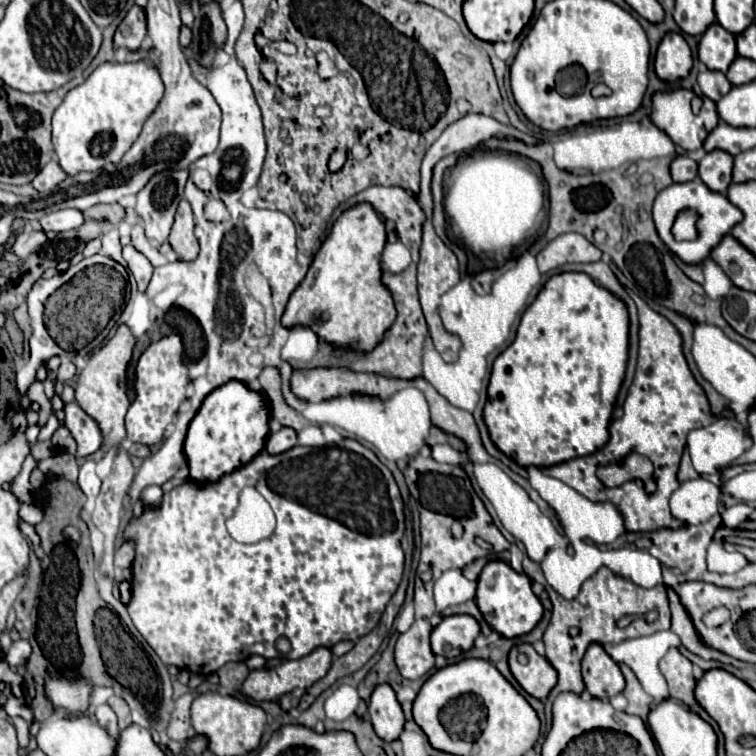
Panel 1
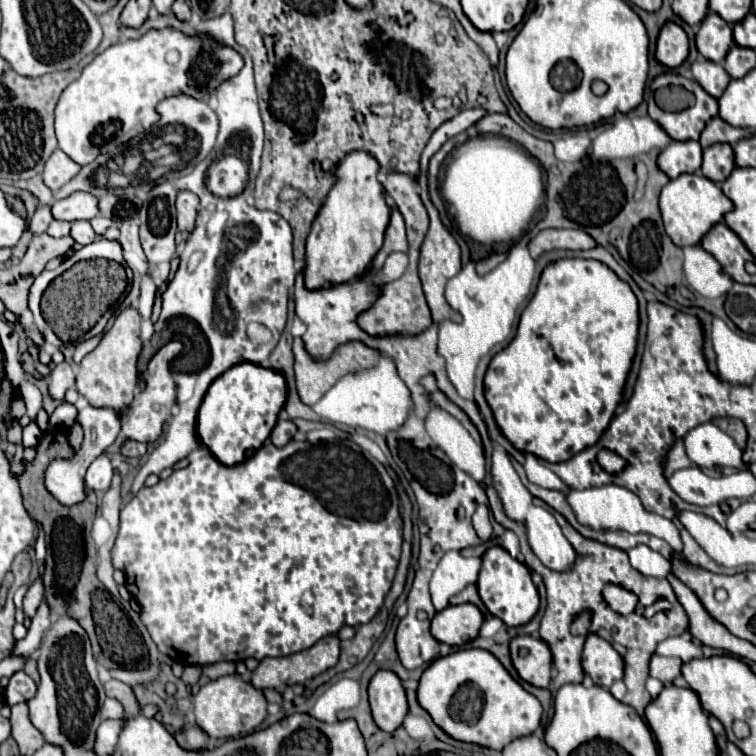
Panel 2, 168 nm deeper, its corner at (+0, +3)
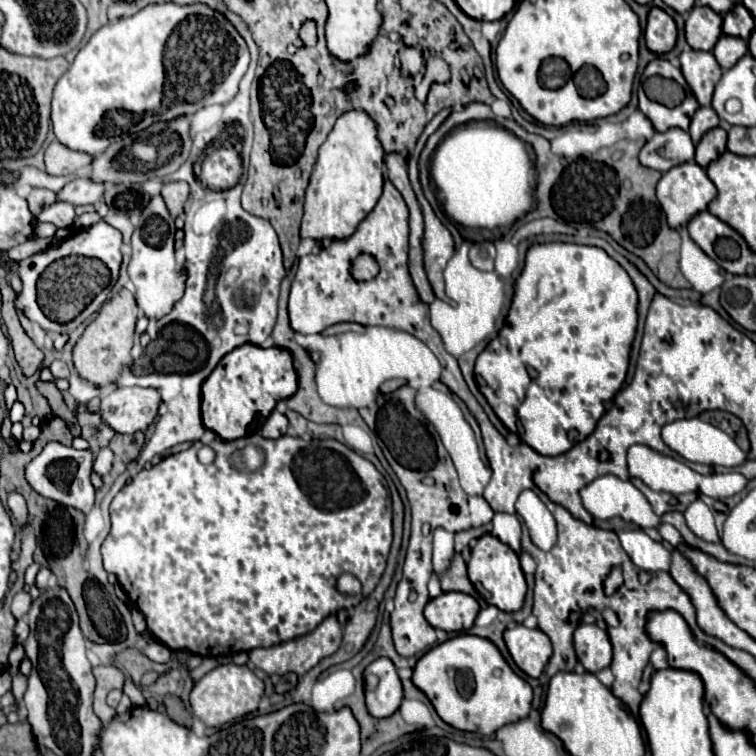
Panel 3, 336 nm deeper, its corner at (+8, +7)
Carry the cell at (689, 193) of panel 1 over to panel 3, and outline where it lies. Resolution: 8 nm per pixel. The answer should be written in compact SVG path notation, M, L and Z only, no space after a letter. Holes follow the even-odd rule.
M686 161L662 175L656 187L656 195L668 217L668 223L672 225L672 229L676 229L680 225L686 225L698 211L704 211L708 207L708 203L716 197L716 185L708 179L706 171L696 161Z

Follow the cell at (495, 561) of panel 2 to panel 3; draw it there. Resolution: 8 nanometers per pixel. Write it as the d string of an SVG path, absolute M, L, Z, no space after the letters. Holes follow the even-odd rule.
M486 533L478 539L468 559L468 577L472 583L482 583L482 587L488 591L488 595L484 595L486 603L496 605L502 611L518 611L522 607L526 597L526 581L518 563L518 555L498 537Z

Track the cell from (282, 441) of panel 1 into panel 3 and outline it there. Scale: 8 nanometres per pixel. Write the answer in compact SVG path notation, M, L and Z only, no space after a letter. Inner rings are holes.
M276 409L270 413L270 417L264 421L264 425L262 425L262 437L266 437L266 439L276 439L276 437L282 437L282 435L286 435L286 429L288 429L288 419L286 419L286 415L282 415L282 413L278 413Z

